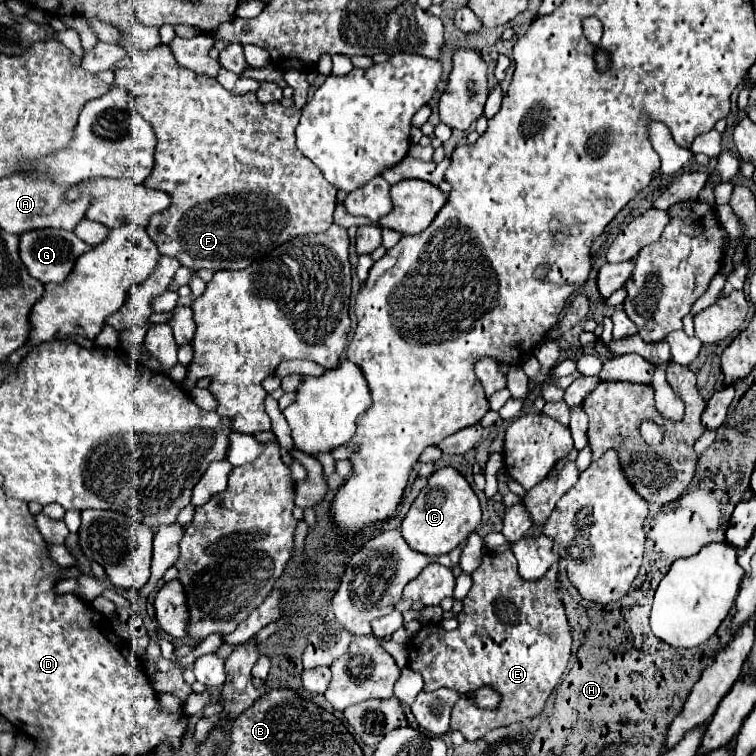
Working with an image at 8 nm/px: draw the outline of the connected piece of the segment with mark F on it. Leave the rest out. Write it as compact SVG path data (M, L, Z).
M120 32L120 46L126 48L126 52L130 54L130 58L134 60L134 84L128 86L130 92L130 108L138 114L142 114L142 118L146 118L158 136L158 152L154 154L154 170L150 174L150 178L144 182L146 186L154 188L154 190L164 190L172 196L172 204L164 210L158 212L150 218L150 224L146 226L148 236L154 240L154 244L158 246L160 254L164 256L172 256L176 258L182 266L188 266L192 270L242 270L246 266L250 266L254 260L258 260L262 254L278 248L280 244L302 236L302 234L310 234L310 232L326 232L326 228L330 228L332 224L332 212L336 206L336 188L330 186L330 182L326 182L322 170L318 166L314 166L314 162L310 162L310 158L306 158L304 154L298 152L296 148L296 136L294 130L300 122L300 112L296 108L284 108L284 106L272 106L272 104L262 104L256 96L256 92L246 92L246 94L232 94L228 90L224 90L224 86L216 80L210 78L206 74L196 74L188 68L180 68L172 56L172 50L168 44L160 44L152 50L140 50L132 38L126 32Z

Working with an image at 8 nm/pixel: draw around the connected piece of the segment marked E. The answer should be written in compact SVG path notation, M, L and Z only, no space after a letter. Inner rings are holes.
M510 548L502 552L486 552L482 558L482 564L472 572L472 588L468 596L464 598L464 610L458 614L458 628L452 632L442 630L438 624L434 626L422 626L420 632L408 642L410 662L408 666L424 676L424 690L438 690L442 686L452 688L460 694L472 692L484 684L496 688L502 694L502 702L496 712L480 710L466 698L460 698L452 708L452 720L450 728L460 730L466 740L480 740L486 732L508 726L512 722L522 722L526 718L534 718L542 712L548 696L560 682L572 648L572 636L570 626L564 614L564 606L558 598L558 586L556 586L558 572L557 563L553 564L546 576L534 582L526 582L520 578L516 570L516 558Z

